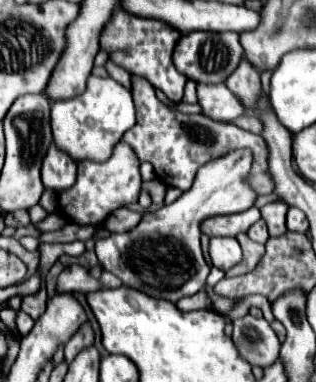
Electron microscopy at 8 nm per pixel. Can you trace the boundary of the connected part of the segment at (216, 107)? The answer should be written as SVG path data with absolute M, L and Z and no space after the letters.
M197 84L197 98L201 112L217 122L231 122L245 112L225 84Z

